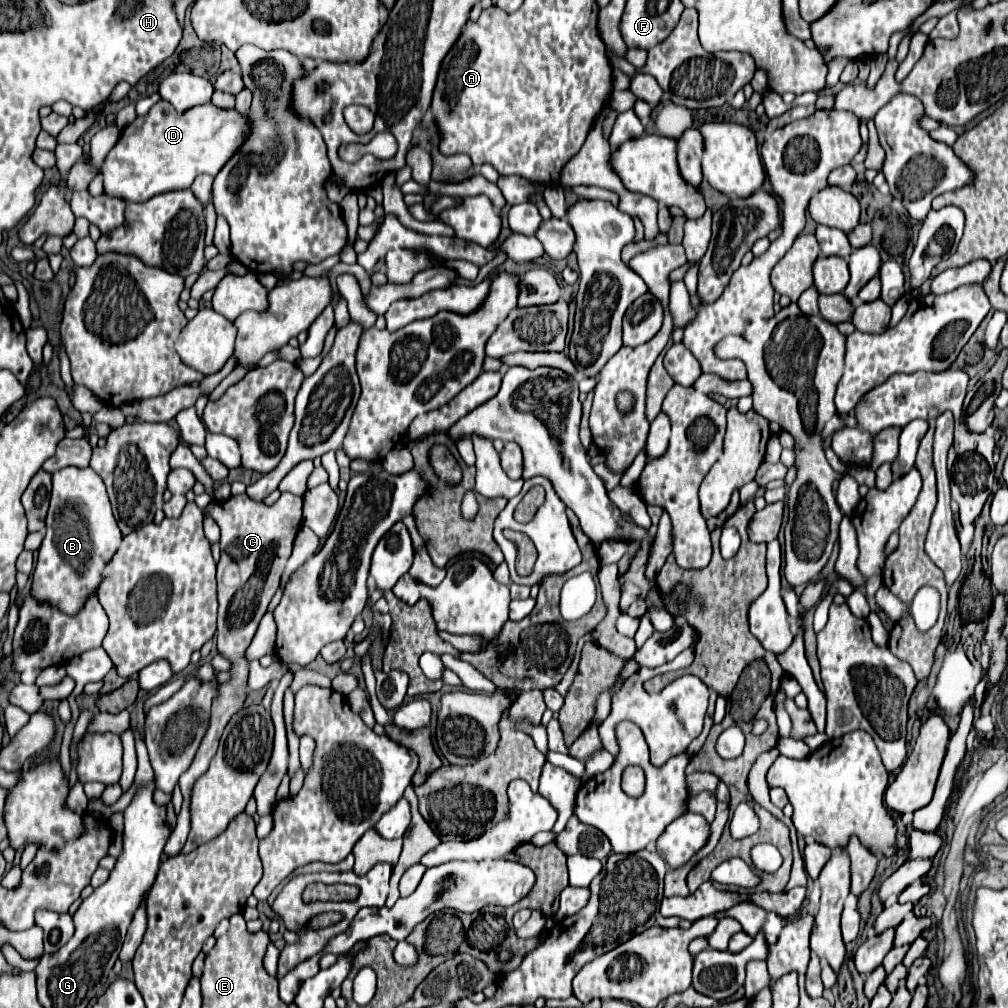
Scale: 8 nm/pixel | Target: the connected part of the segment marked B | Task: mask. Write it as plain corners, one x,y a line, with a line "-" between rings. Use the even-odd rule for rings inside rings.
63,467
53,473
47,533
39,547
39,561
33,571
31,597
57,605
61,613
77,613
89,593
97,593
105,565
121,547
123,533
113,517
105,483
93,469

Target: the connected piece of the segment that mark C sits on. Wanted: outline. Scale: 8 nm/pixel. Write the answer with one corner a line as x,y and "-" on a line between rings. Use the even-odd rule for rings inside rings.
281,493
279,501
275,505
265,505
251,501
247,495
235,495
227,501
215,501
205,511
217,521
221,527
221,559
217,563
217,583
219,583
219,625
217,625
217,649
221,655
231,659
233,663
233,677
227,685
219,685
219,695
213,701
211,711
211,723
207,729
207,735
201,741
201,747
191,763
191,767
181,775
179,787
183,793
183,807
177,815
177,827
171,833
165,855
177,857
187,841
189,835
189,793
193,791
193,785
205,769
209,769
209,761
217,753
219,739
223,735
223,729
233,713
237,713
243,707
243,701
247,697
247,659
243,657
245,649
249,647
257,625
261,617
267,611
269,601
273,599
275,591
279,589
279,579
285,569
287,559
291,557
293,539
301,527
303,515
303,499
293,493

